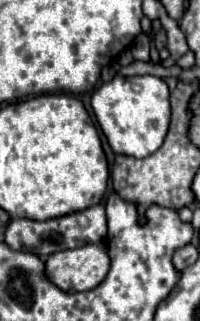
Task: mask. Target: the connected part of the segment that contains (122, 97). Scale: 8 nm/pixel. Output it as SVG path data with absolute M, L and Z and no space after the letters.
M115 75L111 81L103 83L93 93L91 107L95 111L103 135L107 137L115 153L131 157L147 157L163 145L171 117L170 91L163 79L153 75L143 77Z

